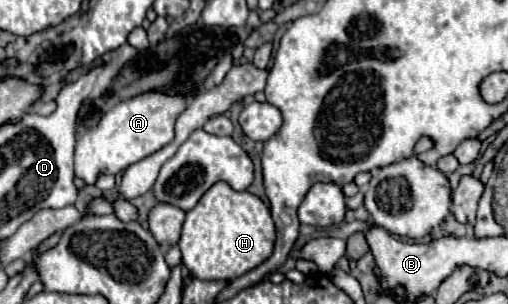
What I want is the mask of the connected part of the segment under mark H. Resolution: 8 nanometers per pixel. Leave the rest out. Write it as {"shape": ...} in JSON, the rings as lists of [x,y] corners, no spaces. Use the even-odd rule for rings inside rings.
{"shape":[[[216,182],[198,204],[186,212],[180,236],[182,262],[200,280],[234,280],[260,266],[274,248],[274,222],[268,206],[248,190],[238,192]]]}

